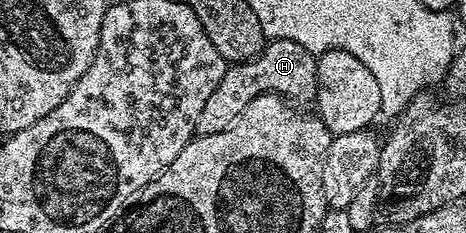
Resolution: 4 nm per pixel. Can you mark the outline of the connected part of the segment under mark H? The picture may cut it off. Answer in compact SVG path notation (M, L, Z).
M269 40L255 58L244 60L242 64L229 64L219 86L215 86L207 106L203 106L199 114L197 135L219 134L219 130L227 130L241 117L243 110L247 110L249 103L264 92L284 94L301 106L312 105L317 99L317 59L314 53L303 50L299 42Z

